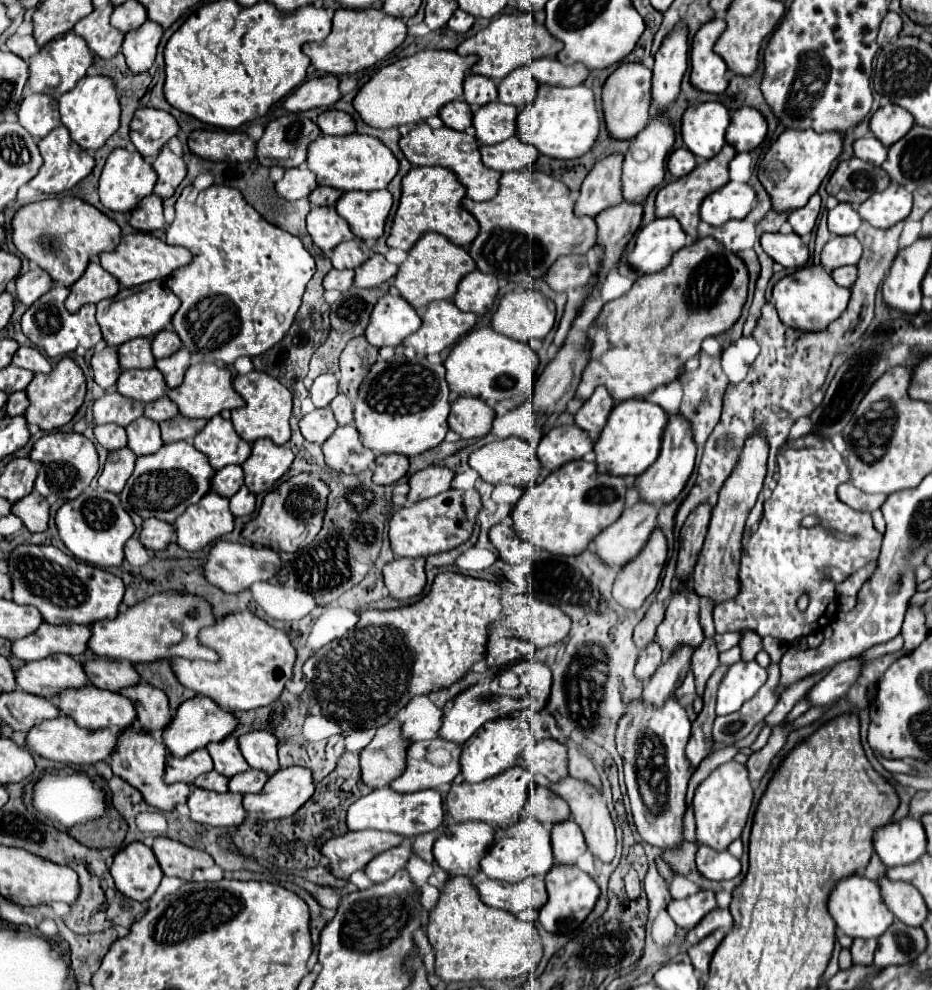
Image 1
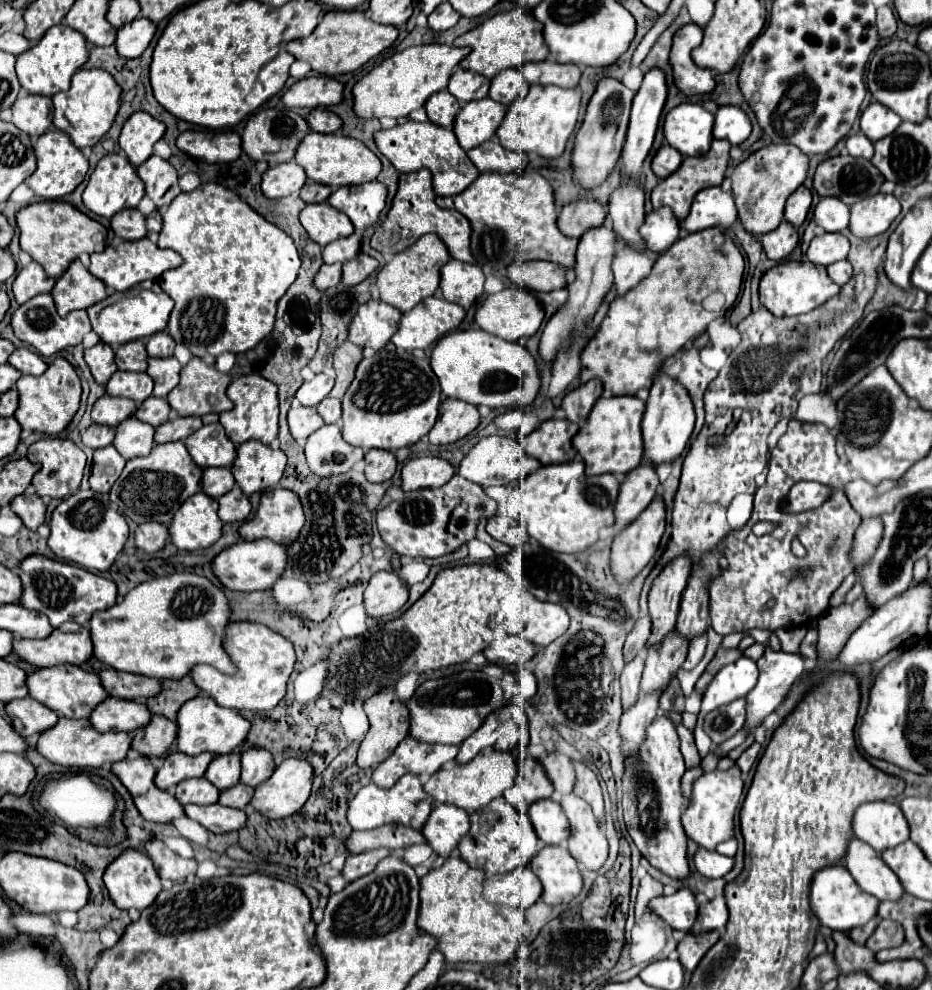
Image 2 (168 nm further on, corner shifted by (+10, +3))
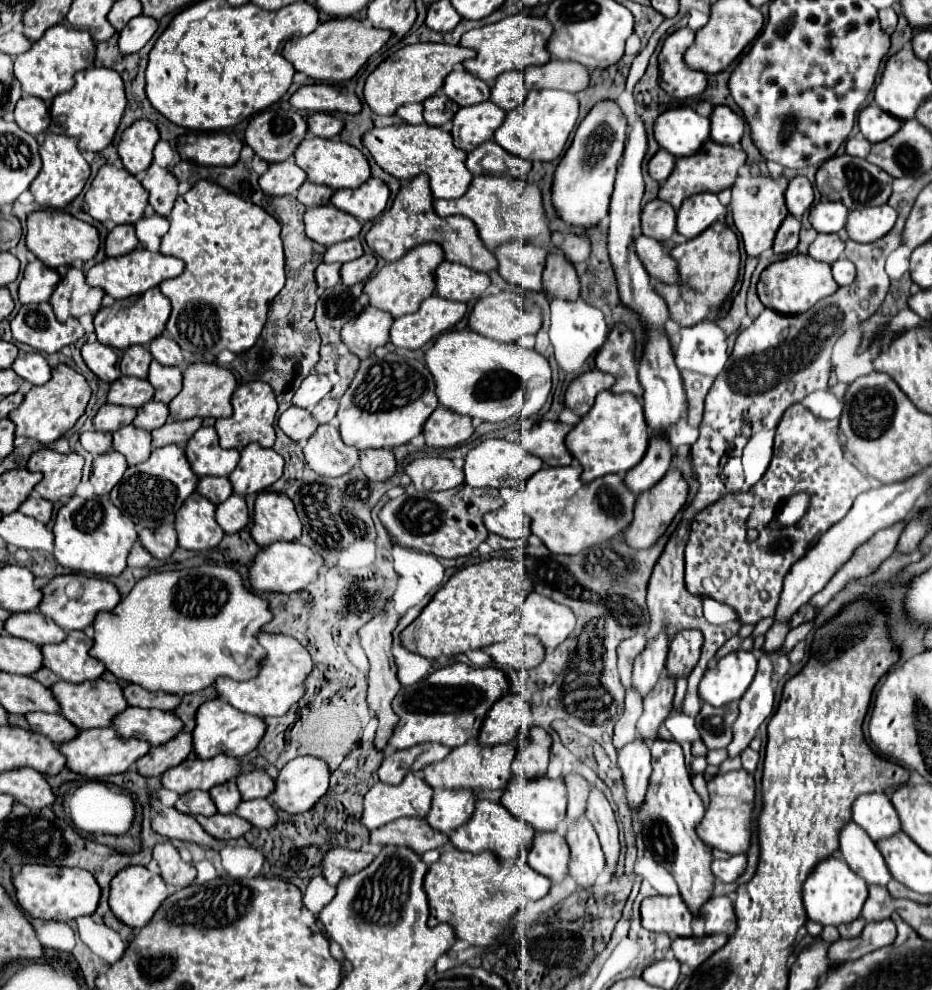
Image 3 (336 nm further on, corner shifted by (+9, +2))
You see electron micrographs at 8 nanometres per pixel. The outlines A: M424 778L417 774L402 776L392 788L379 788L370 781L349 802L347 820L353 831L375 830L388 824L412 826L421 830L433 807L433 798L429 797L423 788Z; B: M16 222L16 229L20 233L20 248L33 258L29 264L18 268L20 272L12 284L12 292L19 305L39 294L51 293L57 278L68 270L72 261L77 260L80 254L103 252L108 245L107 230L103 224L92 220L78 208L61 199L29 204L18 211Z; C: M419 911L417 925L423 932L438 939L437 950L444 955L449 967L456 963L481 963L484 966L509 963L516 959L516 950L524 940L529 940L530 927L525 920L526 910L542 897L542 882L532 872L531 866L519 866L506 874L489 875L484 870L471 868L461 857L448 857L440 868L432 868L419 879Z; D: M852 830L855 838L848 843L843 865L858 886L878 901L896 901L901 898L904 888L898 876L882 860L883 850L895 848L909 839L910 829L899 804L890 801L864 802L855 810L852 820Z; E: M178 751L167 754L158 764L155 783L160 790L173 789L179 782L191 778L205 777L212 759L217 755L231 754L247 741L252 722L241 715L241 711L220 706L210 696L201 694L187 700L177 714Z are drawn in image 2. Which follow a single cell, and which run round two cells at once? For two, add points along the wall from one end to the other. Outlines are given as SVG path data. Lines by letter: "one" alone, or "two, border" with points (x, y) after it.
A: one
B: two, border (33, 261), (48, 275), (56, 279)
C: two, border (488, 874), (482, 884), (482, 894), (494, 903), (508, 905), (519, 910)
D: two, border (855, 837), (866, 841), (880, 853)
E: two, border (178, 751), (190, 755), (203, 752), (210, 752), (216, 755)

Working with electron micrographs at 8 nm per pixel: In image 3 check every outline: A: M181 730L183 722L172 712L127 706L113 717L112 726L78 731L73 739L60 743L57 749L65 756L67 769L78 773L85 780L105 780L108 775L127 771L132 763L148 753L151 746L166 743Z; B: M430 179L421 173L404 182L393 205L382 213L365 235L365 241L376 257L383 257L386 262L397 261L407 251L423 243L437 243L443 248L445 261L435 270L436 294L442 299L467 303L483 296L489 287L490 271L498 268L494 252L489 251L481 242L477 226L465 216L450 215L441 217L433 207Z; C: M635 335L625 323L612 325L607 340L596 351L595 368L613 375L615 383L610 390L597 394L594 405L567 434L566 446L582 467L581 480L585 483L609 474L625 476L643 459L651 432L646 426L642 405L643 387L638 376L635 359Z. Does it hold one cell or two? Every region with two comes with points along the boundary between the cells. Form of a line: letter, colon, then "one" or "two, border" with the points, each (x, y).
A: two, border (112, 726), (121, 736), (141, 738), (152, 745)
B: two, border (445, 260), (459, 262), (487, 273)
C: two, border (609, 390), (615, 393), (631, 393), (640, 401)

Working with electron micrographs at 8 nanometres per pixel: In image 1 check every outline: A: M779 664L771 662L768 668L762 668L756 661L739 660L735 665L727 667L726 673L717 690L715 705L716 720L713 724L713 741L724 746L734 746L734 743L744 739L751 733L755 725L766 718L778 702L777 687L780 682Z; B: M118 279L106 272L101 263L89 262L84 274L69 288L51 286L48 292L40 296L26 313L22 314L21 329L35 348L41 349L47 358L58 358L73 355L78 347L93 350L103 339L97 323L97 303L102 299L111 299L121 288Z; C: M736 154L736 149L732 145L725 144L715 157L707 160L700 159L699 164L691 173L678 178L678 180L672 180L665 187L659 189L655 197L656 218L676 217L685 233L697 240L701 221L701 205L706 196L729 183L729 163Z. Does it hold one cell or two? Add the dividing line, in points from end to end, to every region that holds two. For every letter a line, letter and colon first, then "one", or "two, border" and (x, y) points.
A: two, border (767, 668), (766, 679), (762, 686), (739, 708), (722, 716)
B: two, border (69, 288), (64, 306), (71, 312), (86, 303), (96, 304)
C: one

